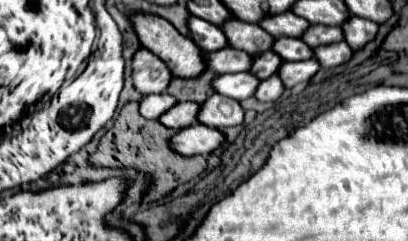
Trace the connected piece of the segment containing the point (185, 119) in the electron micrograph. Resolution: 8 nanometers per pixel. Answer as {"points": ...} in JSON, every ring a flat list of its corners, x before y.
{"points":[[178,103,174,107,170,107,166,113,160,115,160,123,164,127,170,129,182,129,186,125,196,123,196,115,198,115,198,103]]}

